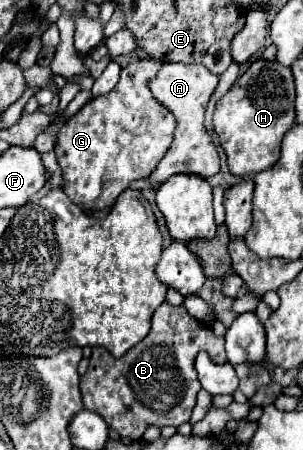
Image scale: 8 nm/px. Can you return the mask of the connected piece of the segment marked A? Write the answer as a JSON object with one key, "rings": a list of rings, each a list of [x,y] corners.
{"rings":[[[164,63],[158,71],[156,79],[150,83],[154,97],[166,105],[178,119],[178,129],[174,133],[174,143],[164,159],[158,163],[156,171],[150,175],[152,181],[164,183],[170,175],[176,173],[194,173],[200,177],[210,177],[218,173],[218,151],[214,145],[212,135],[204,127],[206,105],[218,85],[218,75],[210,73],[206,67],[200,65],[186,65],[186,63]]]}

